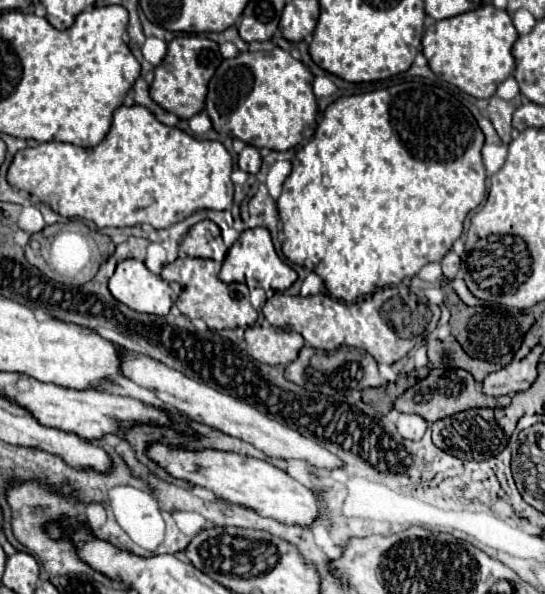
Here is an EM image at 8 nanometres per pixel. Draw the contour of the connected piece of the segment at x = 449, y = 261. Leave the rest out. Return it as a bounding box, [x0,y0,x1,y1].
[441,251,459,281]

